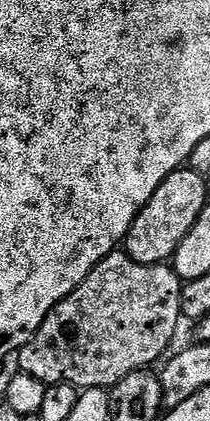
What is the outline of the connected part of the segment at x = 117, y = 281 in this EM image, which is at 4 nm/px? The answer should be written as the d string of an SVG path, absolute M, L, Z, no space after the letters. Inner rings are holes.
M123 250L111 252L94 266L94 270L90 270L88 277L65 300L50 310L32 341L20 349L19 371L46 385L73 384L81 390L111 390L118 382L122 382L122 378L126 378L126 374L151 369L152 363L156 359L159 361L173 347L171 344L176 336L176 327L182 324L181 287L182 282L176 277L176 271L167 263L143 264L134 262Z

